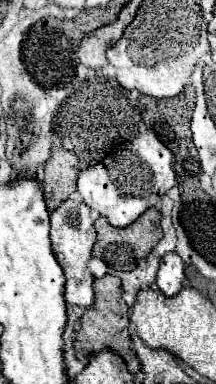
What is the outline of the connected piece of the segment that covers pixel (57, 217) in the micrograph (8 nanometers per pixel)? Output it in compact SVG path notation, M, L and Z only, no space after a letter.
M62 201L58 209L50 213L50 237L52 239L52 251L56 255L56 261L64 269L66 277L66 303L78 305L78 307L90 307L94 301L94 291L92 291L92 281L94 277L90 275L86 263L92 257L92 245L96 241L96 231L94 231L94 221L90 217L90 207L86 203L78 201Z

